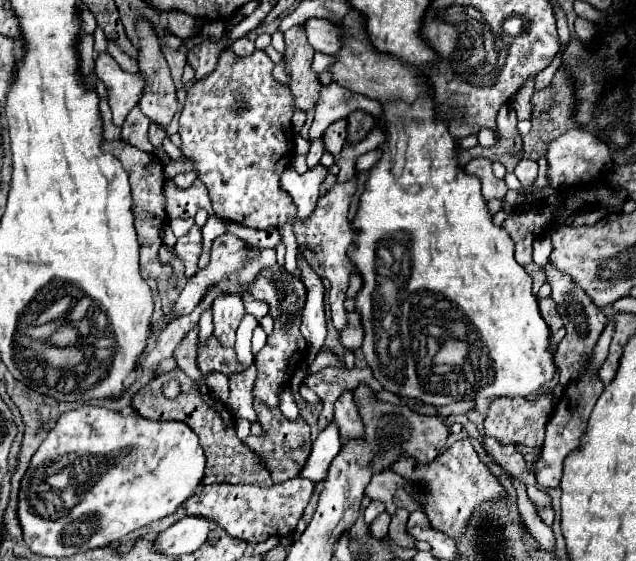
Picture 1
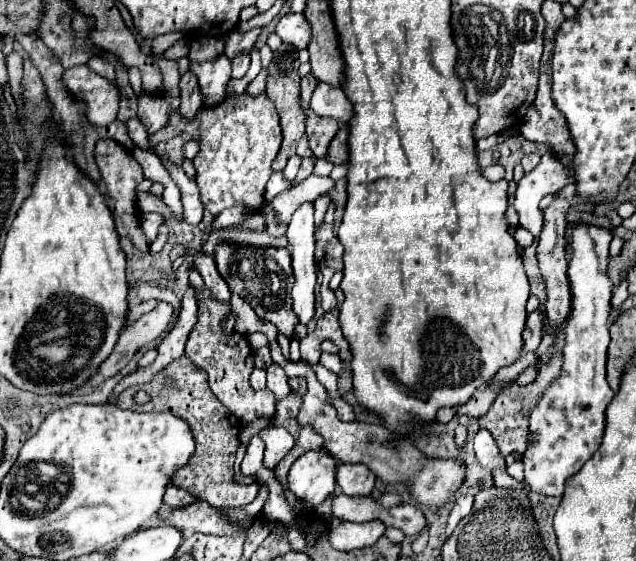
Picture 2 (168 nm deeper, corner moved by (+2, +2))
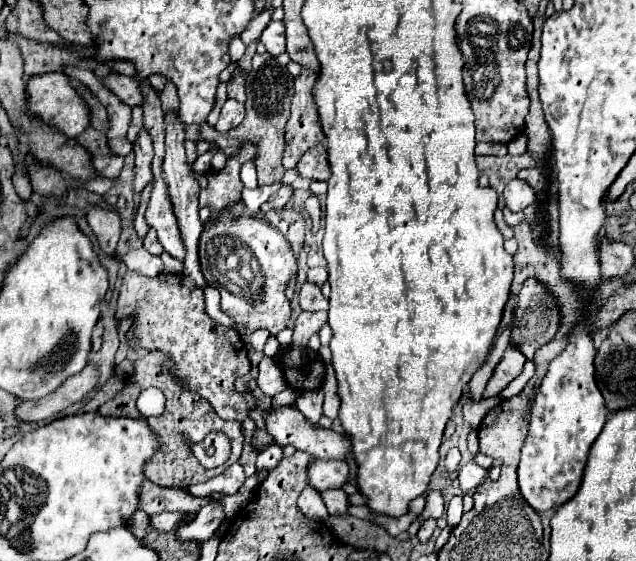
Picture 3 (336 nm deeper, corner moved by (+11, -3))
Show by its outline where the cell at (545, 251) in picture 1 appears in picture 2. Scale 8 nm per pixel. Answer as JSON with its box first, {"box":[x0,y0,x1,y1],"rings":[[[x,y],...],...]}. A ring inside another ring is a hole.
{"box":[513,227,533,249],"rings":[[[521,227],[515,229],[513,239],[515,239],[515,243],[517,243],[519,249],[525,249],[525,247],[529,247],[529,245],[533,243],[533,235],[531,235],[527,229],[521,229]]]}

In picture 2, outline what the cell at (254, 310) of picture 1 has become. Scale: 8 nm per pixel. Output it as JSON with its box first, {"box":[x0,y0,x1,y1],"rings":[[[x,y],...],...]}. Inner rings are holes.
{"box":[231,293,465,511],"rings":[[[231,293],[231,311],[235,315],[235,331],[237,333],[243,333],[243,335],[249,335],[249,333],[255,333],[255,331],[261,331],[269,337],[271,341],[271,355],[273,355],[273,361],[277,365],[281,365],[289,378],[292,377],[305,377],[307,382],[307,393],[303,397],[303,403],[299,407],[299,413],[297,413],[297,421],[299,425],[311,425],[313,429],[317,429],[317,433],[323,437],[323,447],[327,449],[327,453],[341,461],[341,463],[363,463],[367,465],[379,479],[383,479],[385,483],[389,485],[395,485],[395,483],[409,483],[409,489],[413,493],[413,497],[427,505],[429,509],[437,511],[439,507],[443,507],[447,503],[447,497],[451,493],[455,493],[465,477],[463,477],[463,463],[459,461],[443,461],[443,459],[427,459],[413,443],[409,443],[407,439],[399,441],[393,445],[393,441],[389,443],[389,435],[391,431],[385,429],[383,425],[365,425],[365,423],[343,423],[337,419],[337,413],[335,413],[335,407],[331,407],[327,403],[327,390],[317,380],[312,366],[309,362],[300,360],[296,362],[295,369],[299,372],[292,372],[292,362],[287,361],[277,345],[277,327],[271,325],[271,323],[265,323],[265,321],[259,321],[255,317],[255,311],[237,295],[237,293]]]}

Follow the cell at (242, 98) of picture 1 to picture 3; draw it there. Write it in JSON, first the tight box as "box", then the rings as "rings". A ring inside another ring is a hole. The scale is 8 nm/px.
{"box":[199,142,256,212],"rings":[[[242,142],[238,148],[238,154],[226,158],[226,166],[220,170],[208,170],[208,186],[200,190],[199,207],[210,206],[212,212],[220,212],[232,202],[238,202],[242,198],[244,184],[240,180],[240,168],[246,162],[256,160],[256,146],[252,142]]]}

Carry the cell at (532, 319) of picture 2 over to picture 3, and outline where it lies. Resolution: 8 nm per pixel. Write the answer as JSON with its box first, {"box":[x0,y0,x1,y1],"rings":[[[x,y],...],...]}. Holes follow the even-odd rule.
{"box":[484,344,526,398],"rings":[[[510,344],[510,346],[506,348],[506,352],[504,352],[504,356],[502,356],[500,364],[496,366],[496,370],[494,370],[492,378],[490,378],[490,380],[488,380],[488,384],[486,384],[484,398],[500,394],[500,392],[506,388],[506,384],[508,384],[510,380],[514,380],[514,378],[522,372],[524,362],[526,362],[524,354],[520,354],[520,350],[516,350],[516,346],[512,346],[512,344]]]}

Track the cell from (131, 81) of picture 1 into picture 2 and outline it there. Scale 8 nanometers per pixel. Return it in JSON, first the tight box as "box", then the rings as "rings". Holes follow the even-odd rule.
{"box":[63,65,119,125],"rings":[[[77,65],[63,71],[63,85],[73,99],[85,103],[85,115],[95,125],[109,125],[117,119],[119,89],[87,65]]]}

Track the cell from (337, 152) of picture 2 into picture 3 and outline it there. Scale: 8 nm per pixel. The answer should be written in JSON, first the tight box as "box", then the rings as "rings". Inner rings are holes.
{"box":[298,144,330,180],"rings":[[[318,144],[312,150],[308,150],[308,154],[304,154],[304,158],[300,158],[298,162],[298,172],[310,180],[328,180],[330,164],[328,164],[326,146]]]}

